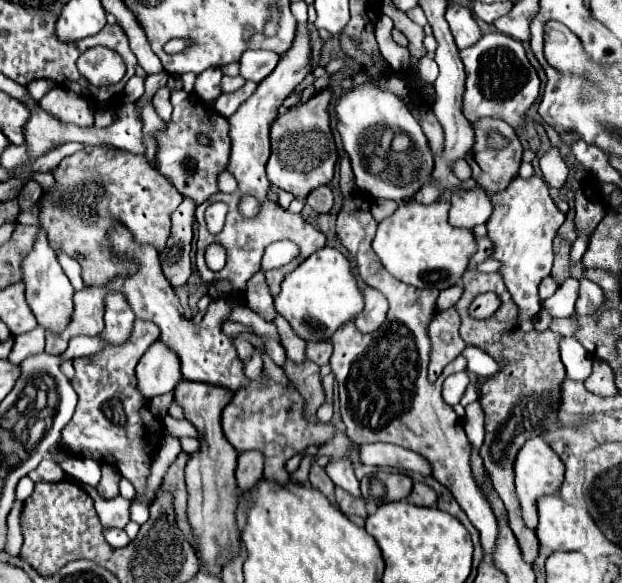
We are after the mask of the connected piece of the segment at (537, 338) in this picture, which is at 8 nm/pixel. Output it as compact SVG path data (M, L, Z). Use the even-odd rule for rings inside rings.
M467 270L463 274L463 286L465 292L455 304L461 316L459 334L467 344L483 348L485 352L489 352L489 356L493 356L493 360L497 360L497 364L501 364L501 372L497 372L497 376L489 376L489 380L479 386L481 406L485 412L485 442L479 452L483 456L485 470L491 476L493 490L505 504L509 526L517 536L523 558L525 562L533 564L533 560L537 558L539 540L533 530L525 528L525 522L521 520L521 506L517 504L513 484L513 460L525 440L547 432L549 426L559 422L557 408L561 404L561 380L565 378L565 366L559 358L559 342L563 336L549 328L543 332L521 332L521 328L517 326L517 306L513 304L499 272L483 274L477 270ZM483 292L495 292L501 298L501 308L487 320L475 320L469 316L467 308L471 300Z

